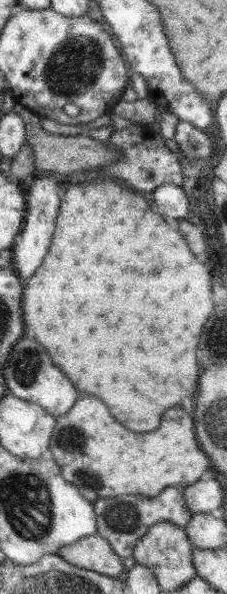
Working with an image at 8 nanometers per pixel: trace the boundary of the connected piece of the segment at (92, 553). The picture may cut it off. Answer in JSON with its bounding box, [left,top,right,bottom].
[58,533,123,577]

